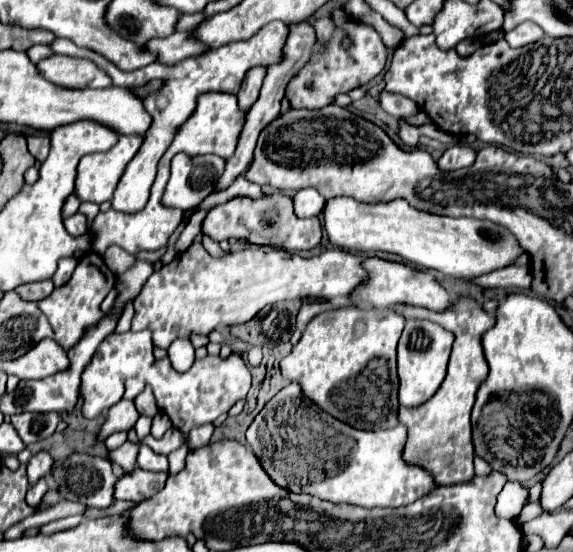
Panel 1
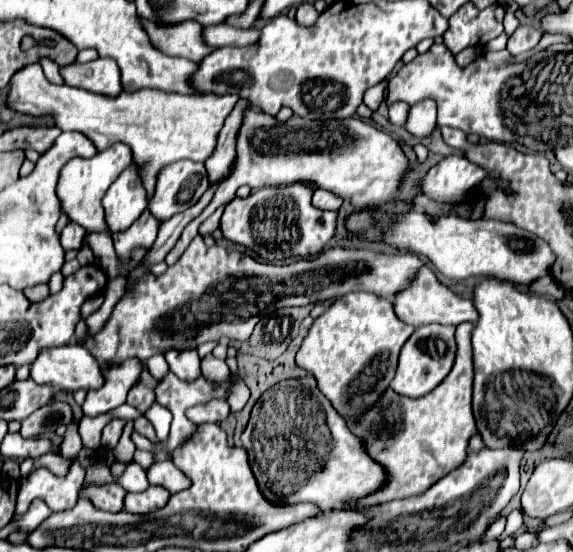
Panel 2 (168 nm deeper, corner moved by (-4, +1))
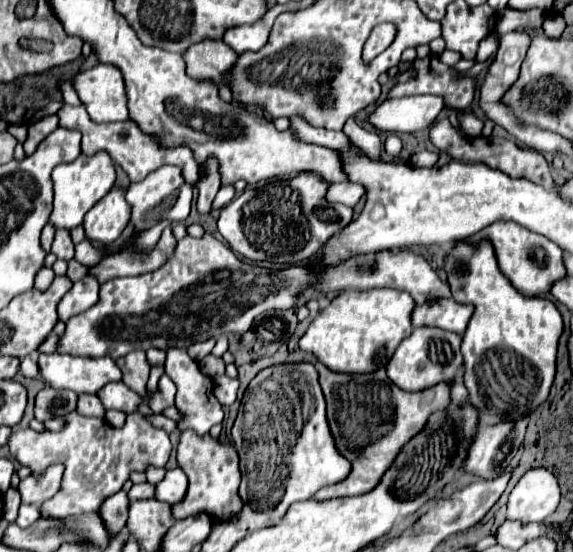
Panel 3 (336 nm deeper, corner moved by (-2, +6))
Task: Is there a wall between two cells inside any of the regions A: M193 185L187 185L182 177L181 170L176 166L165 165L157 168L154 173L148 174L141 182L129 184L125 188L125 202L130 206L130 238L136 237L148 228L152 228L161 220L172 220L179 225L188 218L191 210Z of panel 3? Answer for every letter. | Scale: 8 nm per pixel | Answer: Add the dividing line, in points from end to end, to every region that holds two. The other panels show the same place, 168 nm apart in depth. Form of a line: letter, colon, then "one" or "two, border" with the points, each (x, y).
A: one

